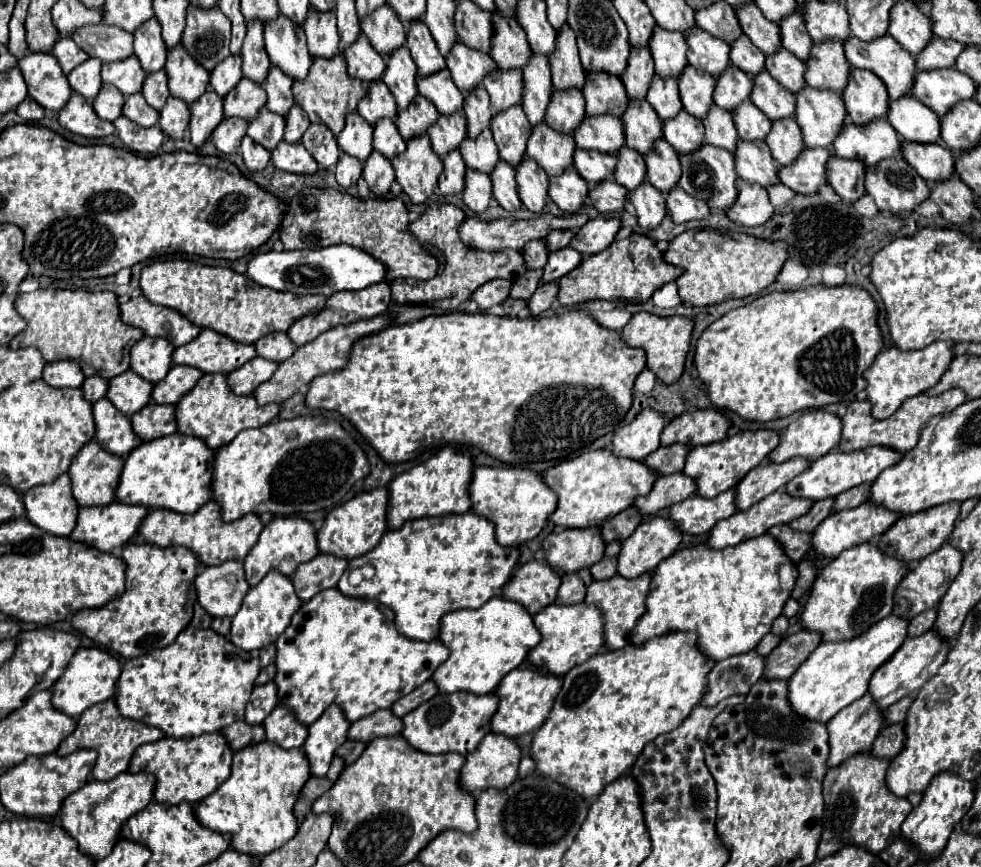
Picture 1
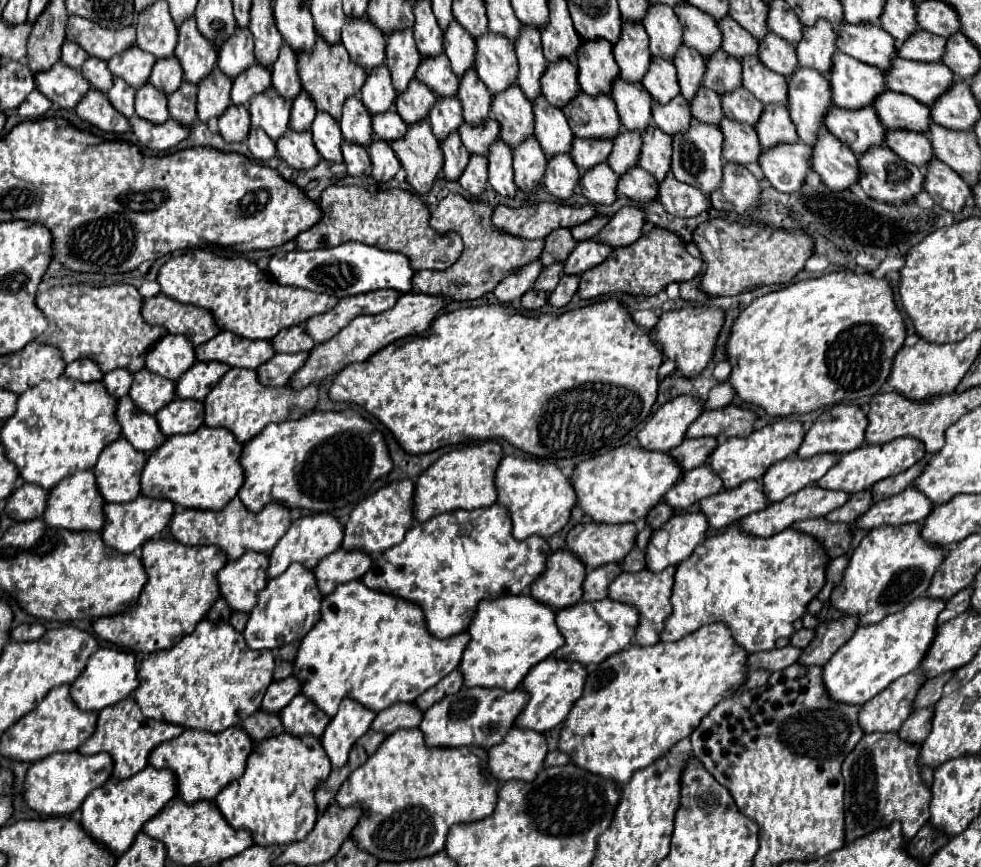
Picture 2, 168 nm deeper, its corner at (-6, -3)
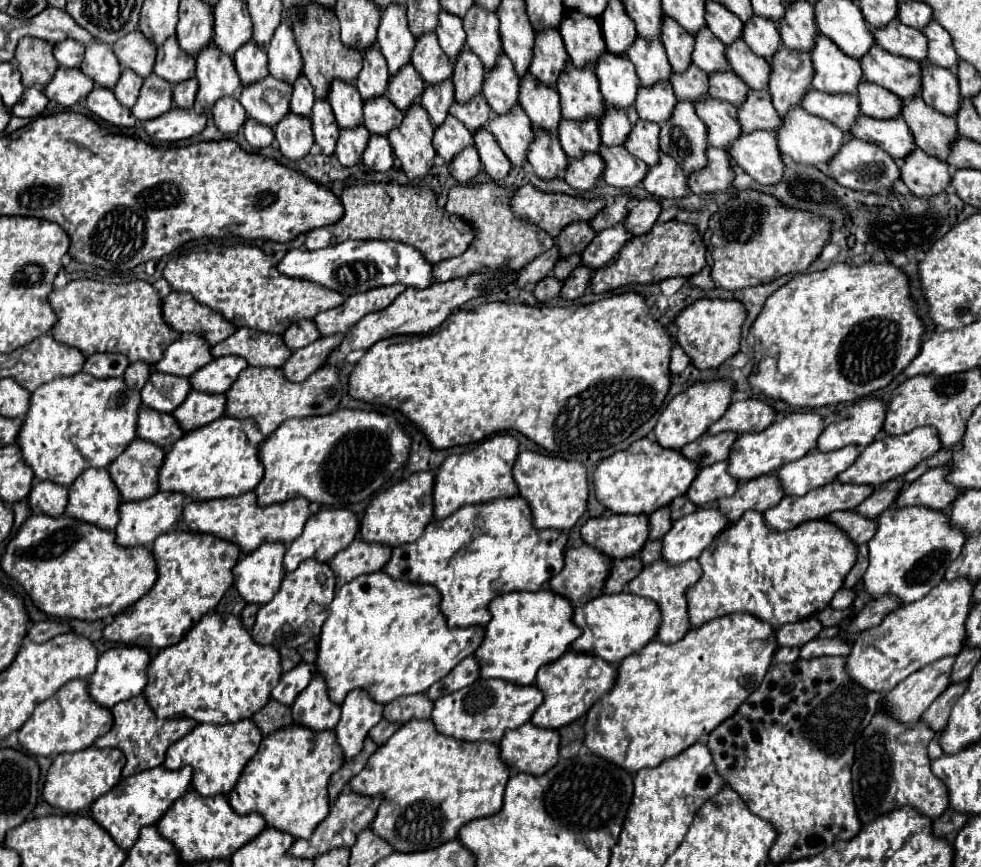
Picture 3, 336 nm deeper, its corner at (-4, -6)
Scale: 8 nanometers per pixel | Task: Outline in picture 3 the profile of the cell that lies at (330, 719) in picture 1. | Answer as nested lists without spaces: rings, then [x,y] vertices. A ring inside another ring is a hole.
[[[354,689],[342,703],[342,717],[336,725],[338,743],[344,757],[350,759],[360,753],[368,731],[382,719],[384,705],[376,703],[368,691]]]

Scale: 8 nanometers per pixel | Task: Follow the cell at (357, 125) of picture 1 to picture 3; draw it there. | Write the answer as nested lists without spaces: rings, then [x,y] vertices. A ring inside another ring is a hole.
[[[332,83],[332,95],[328,95],[328,103],[334,109],[336,121],[340,129],[350,129],[362,123],[362,99],[352,83]]]

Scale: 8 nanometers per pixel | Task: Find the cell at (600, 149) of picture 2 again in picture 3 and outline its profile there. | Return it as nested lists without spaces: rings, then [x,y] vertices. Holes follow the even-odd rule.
[[[562,119],[558,137],[568,157],[580,157],[586,151],[596,153],[600,147],[600,131],[596,119],[588,119],[588,123],[568,123],[568,119]]]

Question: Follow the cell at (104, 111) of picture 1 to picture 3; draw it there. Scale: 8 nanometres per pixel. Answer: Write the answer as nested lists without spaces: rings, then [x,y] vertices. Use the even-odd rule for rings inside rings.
[[[124,69],[118,83],[116,83],[116,87],[114,87],[114,93],[116,93],[118,101],[122,105],[126,105],[126,107],[132,107],[136,103],[136,99],[138,99],[142,83],[144,83],[144,79],[140,79],[134,71]]]

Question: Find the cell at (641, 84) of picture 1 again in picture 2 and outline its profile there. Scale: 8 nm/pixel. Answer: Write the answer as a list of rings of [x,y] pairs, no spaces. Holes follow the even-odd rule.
[[[624,22],[622,24],[622,36],[614,44],[614,58],[620,66],[620,78],[628,84],[642,82],[648,66],[650,66],[650,48],[648,48],[648,36],[642,24]]]

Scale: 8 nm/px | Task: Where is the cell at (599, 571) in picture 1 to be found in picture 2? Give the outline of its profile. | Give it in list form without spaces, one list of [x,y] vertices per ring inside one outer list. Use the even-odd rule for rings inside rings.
[[[634,548],[622,562],[622,570],[624,572],[636,572],[636,570],[642,570],[644,568],[644,550],[638,550]]]

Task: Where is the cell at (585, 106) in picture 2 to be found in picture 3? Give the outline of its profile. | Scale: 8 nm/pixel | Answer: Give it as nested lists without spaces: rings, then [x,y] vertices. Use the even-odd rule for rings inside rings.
[[[568,61],[556,89],[560,93],[562,115],[566,119],[586,119],[588,115],[598,119],[604,113],[604,99],[600,95],[592,65],[576,67],[572,61]]]

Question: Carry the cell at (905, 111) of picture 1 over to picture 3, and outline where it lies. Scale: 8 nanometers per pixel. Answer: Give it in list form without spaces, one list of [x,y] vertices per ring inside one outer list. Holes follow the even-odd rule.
[[[868,81],[858,83],[858,99],[860,99],[860,113],[876,119],[898,117],[902,109],[902,101],[896,99],[896,95]]]

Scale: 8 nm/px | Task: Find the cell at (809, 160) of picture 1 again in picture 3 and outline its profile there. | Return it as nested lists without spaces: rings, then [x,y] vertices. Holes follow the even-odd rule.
[[[752,131],[748,135],[740,135],[740,139],[728,147],[728,153],[760,185],[772,185],[782,179],[784,163],[772,131]]]

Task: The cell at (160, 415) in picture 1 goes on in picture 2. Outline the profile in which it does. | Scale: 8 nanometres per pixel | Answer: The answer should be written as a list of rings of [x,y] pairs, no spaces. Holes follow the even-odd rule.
[[[174,398],[160,412],[156,412],[154,418],[160,426],[160,432],[166,436],[190,434],[202,426],[204,406],[202,406],[202,402]]]

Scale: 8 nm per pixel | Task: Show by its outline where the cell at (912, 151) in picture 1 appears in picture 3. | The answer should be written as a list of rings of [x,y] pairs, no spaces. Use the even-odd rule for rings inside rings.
[[[862,115],[856,119],[856,127],[852,127],[850,133],[856,139],[876,143],[880,149],[890,153],[892,159],[904,159],[914,149],[914,137],[902,117],[880,121]]]

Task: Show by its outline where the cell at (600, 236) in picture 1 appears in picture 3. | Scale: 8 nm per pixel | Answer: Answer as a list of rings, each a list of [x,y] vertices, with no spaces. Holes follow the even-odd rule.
[[[642,199],[636,207],[630,209],[624,223],[626,223],[628,231],[632,231],[634,235],[644,235],[658,221],[660,211],[662,211],[662,207],[656,199]]]

